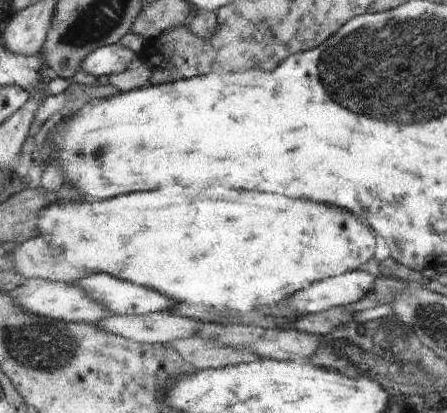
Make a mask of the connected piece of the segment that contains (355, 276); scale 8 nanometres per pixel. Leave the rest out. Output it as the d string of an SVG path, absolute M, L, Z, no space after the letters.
M361 269L341 274L337 277L327 278L325 281L318 281L314 286L295 293L285 305L289 309L296 309L299 314L321 313L334 307L344 307L346 304L354 304L362 300L373 288L374 281L379 277L376 270Z

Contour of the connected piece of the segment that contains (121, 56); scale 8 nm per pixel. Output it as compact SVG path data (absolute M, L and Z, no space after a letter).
M108 45L98 49L85 61L81 78L119 75L126 72L137 58L137 52L124 45Z

